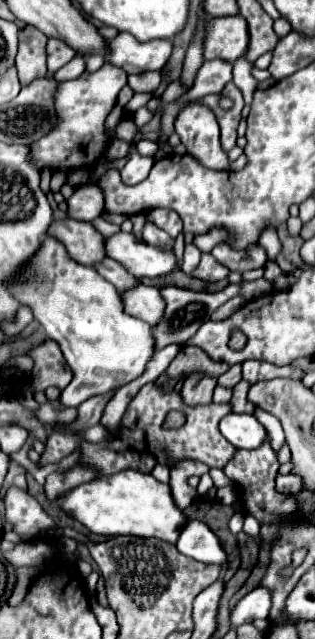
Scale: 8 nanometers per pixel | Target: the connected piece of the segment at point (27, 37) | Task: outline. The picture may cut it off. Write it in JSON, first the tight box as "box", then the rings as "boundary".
{"box":[16,27,46,85],"boundary":[[[26,27],[20,31],[20,45],[16,53],[16,69],[22,85],[34,79],[46,77],[46,37],[36,27]]]}

